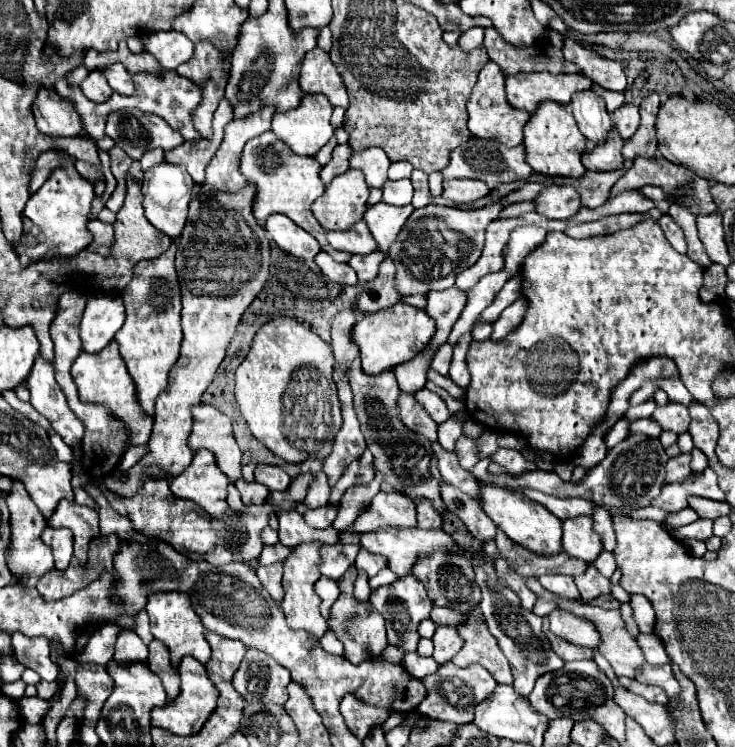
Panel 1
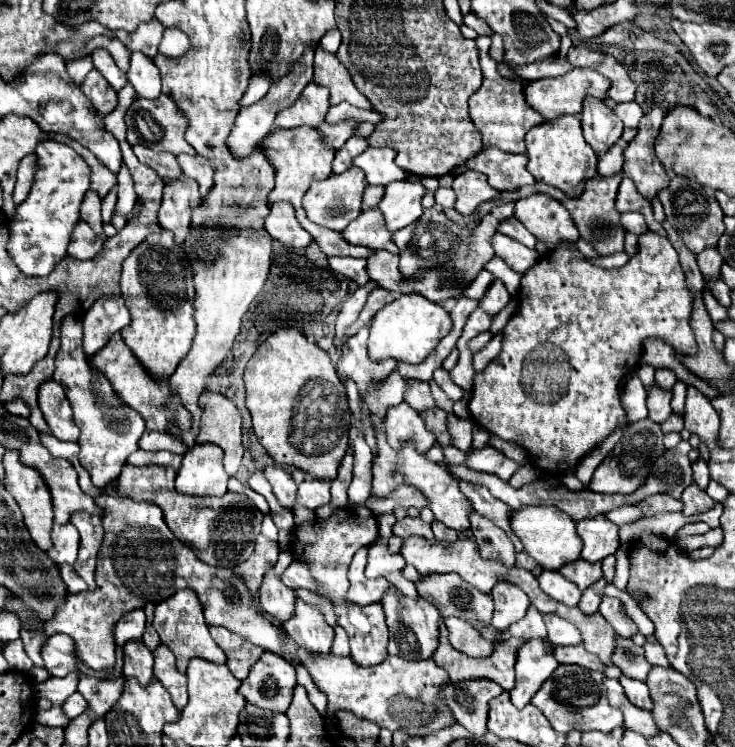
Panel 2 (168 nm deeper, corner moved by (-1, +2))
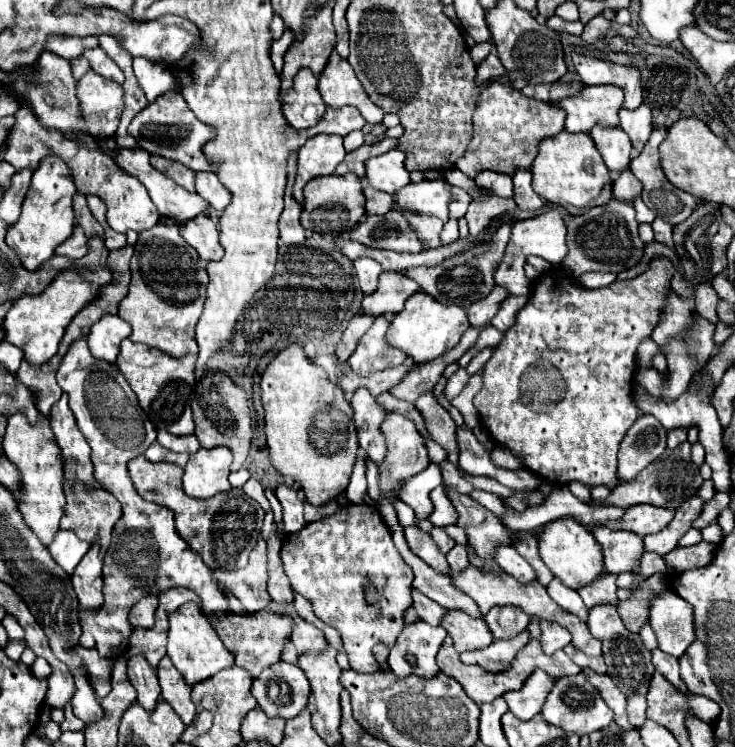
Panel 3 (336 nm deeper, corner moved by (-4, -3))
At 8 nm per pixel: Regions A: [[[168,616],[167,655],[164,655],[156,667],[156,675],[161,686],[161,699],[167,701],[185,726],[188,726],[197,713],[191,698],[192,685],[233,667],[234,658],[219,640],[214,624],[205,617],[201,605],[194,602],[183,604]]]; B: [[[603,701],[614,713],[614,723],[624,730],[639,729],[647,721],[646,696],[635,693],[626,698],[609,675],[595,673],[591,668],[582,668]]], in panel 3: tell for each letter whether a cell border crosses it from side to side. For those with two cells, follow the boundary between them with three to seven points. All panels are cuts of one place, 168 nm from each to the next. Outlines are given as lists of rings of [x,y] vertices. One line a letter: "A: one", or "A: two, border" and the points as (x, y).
A: two, border (167, 654), (176, 670), (191, 686)
B: two, border (626, 698), (626, 715), (635, 727)

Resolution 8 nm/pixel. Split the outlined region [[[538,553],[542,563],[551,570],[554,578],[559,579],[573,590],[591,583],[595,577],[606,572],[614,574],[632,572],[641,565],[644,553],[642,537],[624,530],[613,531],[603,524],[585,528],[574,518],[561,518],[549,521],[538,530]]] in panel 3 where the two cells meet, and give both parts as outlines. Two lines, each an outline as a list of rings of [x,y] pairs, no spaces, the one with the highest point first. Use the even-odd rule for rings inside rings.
[[[561,518],[549,521],[538,530],[538,553],[542,563],[551,570],[554,578],[559,579],[573,590],[591,583],[595,577],[604,573],[602,550],[590,527],[585,528],[574,518]]]
[[[603,524],[590,527],[590,532],[601,547],[604,572],[616,576],[632,572],[641,565],[644,553],[642,537],[624,530],[613,531]]]

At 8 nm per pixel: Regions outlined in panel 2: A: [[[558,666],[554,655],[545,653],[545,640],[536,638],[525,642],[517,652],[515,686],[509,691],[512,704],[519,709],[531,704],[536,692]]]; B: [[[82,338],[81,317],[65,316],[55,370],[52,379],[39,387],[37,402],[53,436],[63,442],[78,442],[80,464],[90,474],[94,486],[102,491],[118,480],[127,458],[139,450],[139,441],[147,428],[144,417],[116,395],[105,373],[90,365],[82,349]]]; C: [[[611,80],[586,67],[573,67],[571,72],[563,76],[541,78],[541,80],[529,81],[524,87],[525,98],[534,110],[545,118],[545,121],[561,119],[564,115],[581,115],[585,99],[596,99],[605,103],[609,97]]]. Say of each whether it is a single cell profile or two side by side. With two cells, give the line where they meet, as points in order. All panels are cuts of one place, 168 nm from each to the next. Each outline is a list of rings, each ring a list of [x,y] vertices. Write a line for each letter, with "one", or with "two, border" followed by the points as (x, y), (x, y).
A: one
B: two, border (52, 379), (62, 386), (62, 391), (72, 412), (73, 421), (78, 429), (78, 441)
C: one

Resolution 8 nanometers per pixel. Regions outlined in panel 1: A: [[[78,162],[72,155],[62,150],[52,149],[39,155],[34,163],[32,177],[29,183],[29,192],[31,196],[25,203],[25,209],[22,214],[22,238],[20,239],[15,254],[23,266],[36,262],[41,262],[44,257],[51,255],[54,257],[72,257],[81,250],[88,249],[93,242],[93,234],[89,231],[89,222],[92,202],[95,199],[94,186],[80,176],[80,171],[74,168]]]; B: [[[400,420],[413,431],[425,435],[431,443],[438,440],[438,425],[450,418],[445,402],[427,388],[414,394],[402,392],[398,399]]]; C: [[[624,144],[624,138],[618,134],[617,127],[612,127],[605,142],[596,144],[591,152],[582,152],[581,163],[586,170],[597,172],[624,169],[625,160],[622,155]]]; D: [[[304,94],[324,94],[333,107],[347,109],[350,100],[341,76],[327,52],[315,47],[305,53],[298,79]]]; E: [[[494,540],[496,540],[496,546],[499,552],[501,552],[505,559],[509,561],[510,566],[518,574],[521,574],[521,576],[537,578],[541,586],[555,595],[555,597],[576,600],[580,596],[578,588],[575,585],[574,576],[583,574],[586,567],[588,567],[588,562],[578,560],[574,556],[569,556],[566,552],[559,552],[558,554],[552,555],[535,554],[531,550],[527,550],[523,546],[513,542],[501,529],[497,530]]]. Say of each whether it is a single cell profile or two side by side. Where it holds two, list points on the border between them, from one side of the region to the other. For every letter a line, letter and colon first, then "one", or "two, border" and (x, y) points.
A: two, border (73, 165), (66, 164), (57, 167), (31, 194)
B: two, border (414, 394), (414, 397), (423, 406), (428, 415), (438, 424)
C: one
D: one
E: two, border (573, 576), (568, 574), (544, 574), (537, 578)

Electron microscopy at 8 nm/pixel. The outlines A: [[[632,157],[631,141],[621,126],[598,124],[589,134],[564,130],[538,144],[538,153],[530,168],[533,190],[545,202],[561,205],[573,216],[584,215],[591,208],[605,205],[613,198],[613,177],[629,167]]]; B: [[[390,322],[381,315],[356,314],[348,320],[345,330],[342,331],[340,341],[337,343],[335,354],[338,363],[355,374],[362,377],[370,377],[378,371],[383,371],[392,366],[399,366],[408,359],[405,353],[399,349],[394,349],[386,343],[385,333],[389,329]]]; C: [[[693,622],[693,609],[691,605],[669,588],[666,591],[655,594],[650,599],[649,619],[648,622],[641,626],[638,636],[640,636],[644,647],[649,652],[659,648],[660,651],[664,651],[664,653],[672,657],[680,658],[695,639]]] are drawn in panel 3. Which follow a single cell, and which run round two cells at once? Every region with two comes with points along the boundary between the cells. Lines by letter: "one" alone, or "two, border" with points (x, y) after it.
A: two, border (589, 134), (602, 161), (613, 176)
B: two, border (376, 316), (356, 342), (354, 350), (345, 361), (346, 364)
C: two, border (649, 622), (656, 638), (657, 647)

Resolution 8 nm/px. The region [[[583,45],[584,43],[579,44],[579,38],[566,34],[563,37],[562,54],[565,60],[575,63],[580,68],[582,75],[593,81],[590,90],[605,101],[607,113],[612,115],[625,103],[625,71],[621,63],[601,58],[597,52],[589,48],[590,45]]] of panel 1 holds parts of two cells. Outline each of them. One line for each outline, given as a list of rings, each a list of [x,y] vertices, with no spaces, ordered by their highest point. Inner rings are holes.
[[[564,35],[562,54],[565,60],[575,63],[582,75],[591,79],[594,84],[623,93],[627,87],[627,80],[621,63],[601,58],[589,48],[590,45],[583,45],[584,43],[579,44],[579,38]]]
[[[593,84],[590,90],[596,92],[596,94],[605,101],[607,113],[609,115],[612,115],[619,106],[625,103],[625,96],[621,92],[607,90],[606,88],[598,86],[598,84]]]

